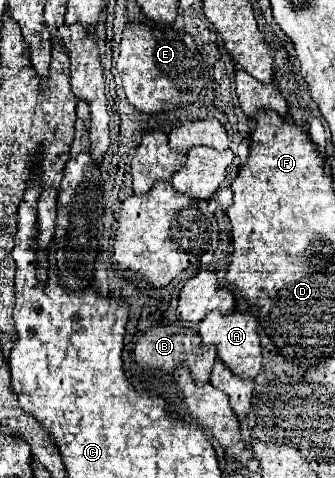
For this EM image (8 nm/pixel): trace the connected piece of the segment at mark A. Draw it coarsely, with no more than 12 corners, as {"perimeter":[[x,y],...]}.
{"perimeter":[[213,310],[203,344],[237,376],[255,378],[263,356],[253,314]]}

